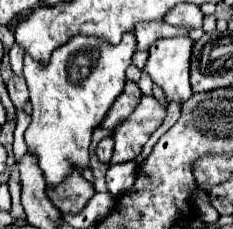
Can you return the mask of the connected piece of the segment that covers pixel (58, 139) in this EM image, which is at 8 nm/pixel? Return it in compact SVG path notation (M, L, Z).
M128 32L122 36L120 44L110 44L98 36L84 36L76 34L66 44L58 46L48 64L40 64L38 60L30 58L28 52L24 54L24 78L30 90L30 102L32 102L32 124L26 130L26 144L32 154L38 156L38 166L44 172L46 184L60 184L74 168L80 172L88 168L88 146L92 132L98 128L98 124L104 120L106 112L110 110L112 102L120 92L124 90L126 82L126 68L132 64L132 54L136 52L136 36L134 32Z

